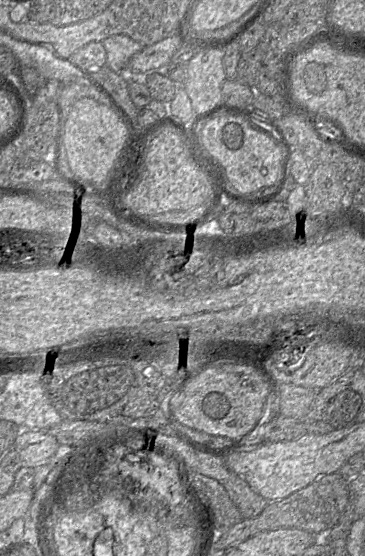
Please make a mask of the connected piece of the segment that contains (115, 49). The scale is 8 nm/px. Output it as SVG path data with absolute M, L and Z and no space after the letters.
M112 35L102 41L106 50L106 66L115 72L127 74L127 65L131 57L145 46L127 35Z

